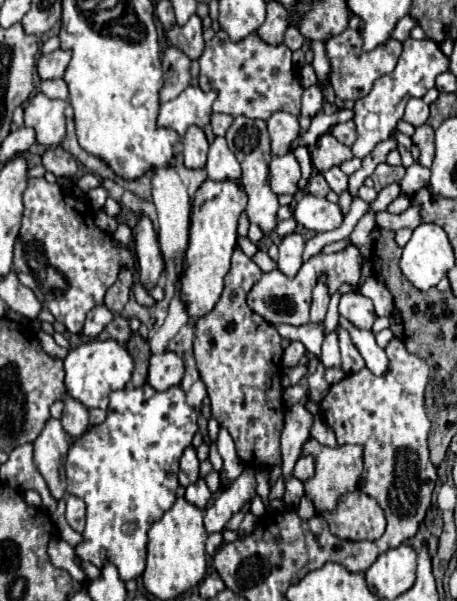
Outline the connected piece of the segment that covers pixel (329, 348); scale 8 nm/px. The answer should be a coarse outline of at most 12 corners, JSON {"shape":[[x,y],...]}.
{"shape":[[336,332],[324,338],[320,358],[326,368],[340,366]]}

